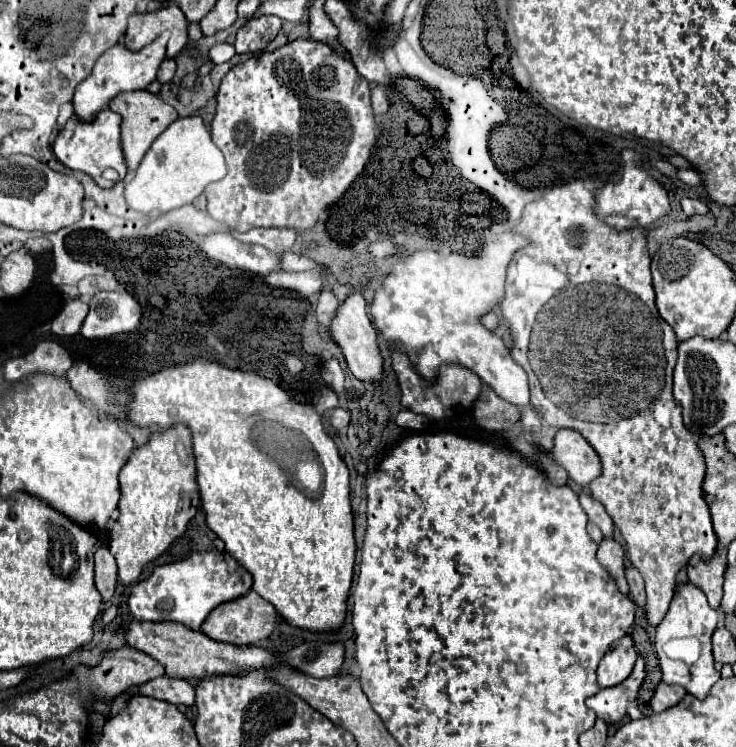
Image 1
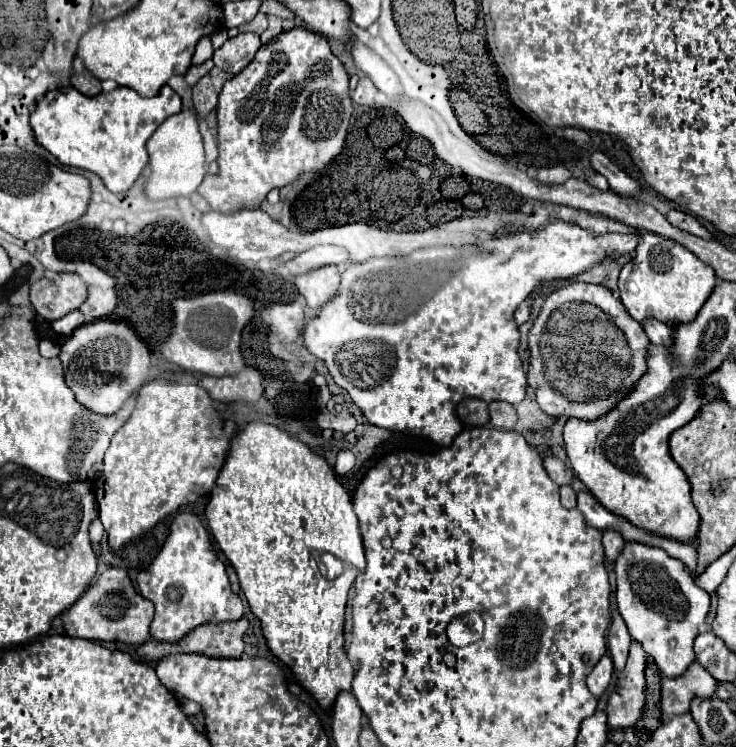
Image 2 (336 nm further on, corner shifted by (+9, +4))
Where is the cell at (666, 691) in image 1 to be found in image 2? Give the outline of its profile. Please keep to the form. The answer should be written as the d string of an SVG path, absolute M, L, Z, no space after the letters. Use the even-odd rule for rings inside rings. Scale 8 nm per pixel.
M693 662L681 676L663 680L661 710L665 718L687 714L693 698L715 698L715 688L715 678L699 662Z

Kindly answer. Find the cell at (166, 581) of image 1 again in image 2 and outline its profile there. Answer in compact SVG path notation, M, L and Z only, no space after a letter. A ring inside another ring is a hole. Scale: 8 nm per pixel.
M179 512L171 526L169 536L151 562L149 568L137 574L139 594L155 604L155 620L151 624L151 636L157 642L179 642L189 632L203 624L223 624L243 618L243 602L231 592L225 564L221 562L211 534L193 512Z

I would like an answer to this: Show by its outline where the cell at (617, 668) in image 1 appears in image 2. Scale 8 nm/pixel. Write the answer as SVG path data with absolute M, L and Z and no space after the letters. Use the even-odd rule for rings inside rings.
M605 656L605 658L601 658L601 662L597 662L597 666L587 676L589 692L599 698L609 688L611 678L613 678L613 662L609 656Z

